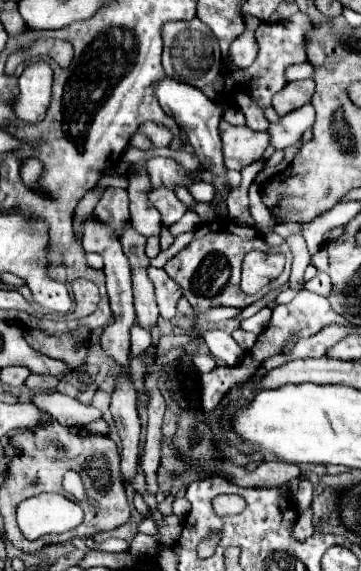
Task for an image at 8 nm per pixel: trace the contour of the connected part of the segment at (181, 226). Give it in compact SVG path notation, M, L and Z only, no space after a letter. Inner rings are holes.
M188 210L179 221L169 228L169 230L171 230L173 236L177 237L183 232L195 230L200 223L199 216L195 212Z

